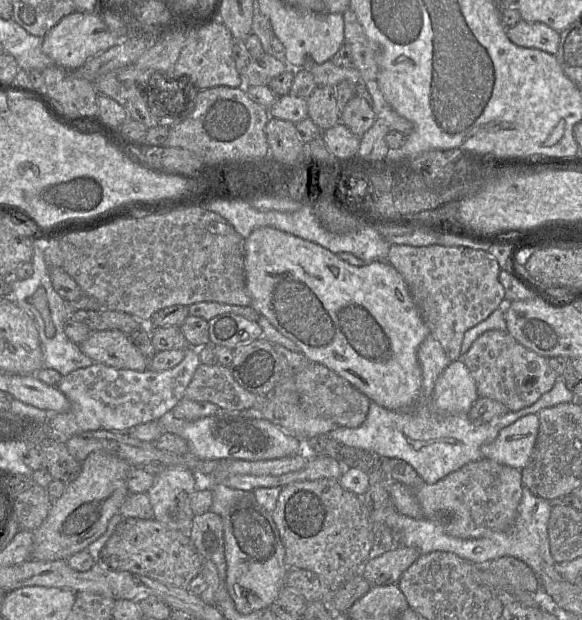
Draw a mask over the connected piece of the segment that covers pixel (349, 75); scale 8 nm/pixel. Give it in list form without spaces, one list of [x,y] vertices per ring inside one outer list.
[[[332,60],[322,64],[305,66],[314,77],[317,87],[337,86],[342,81],[351,82],[355,86],[355,93],[363,97],[373,108],[372,98],[359,70],[352,64],[337,66]]]

